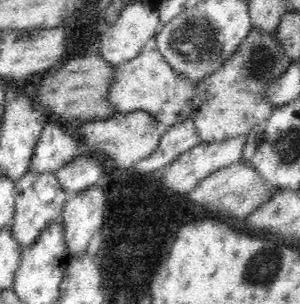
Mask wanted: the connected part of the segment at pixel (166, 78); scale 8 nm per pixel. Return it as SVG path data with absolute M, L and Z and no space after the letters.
M150 46L143 48L133 60L114 67L114 81L110 86L108 101L117 113L143 110L153 115L159 130L165 132L177 123L192 118L195 113L192 103L195 91L194 82L175 72L158 49Z

